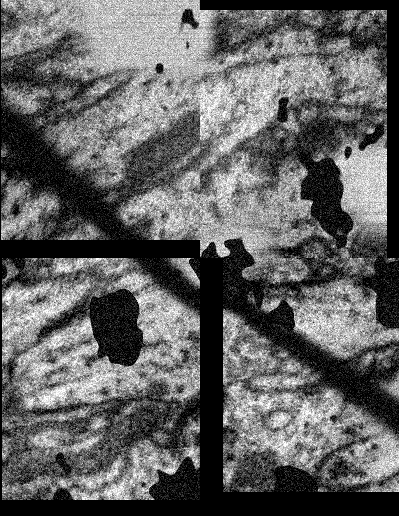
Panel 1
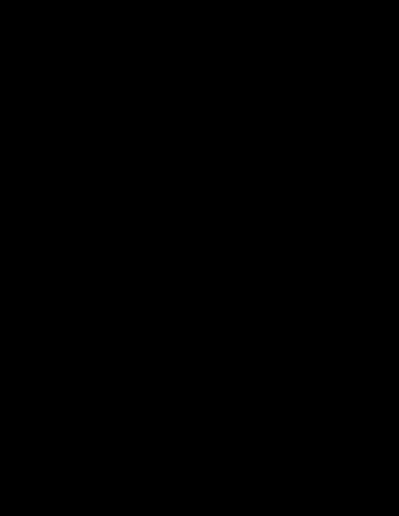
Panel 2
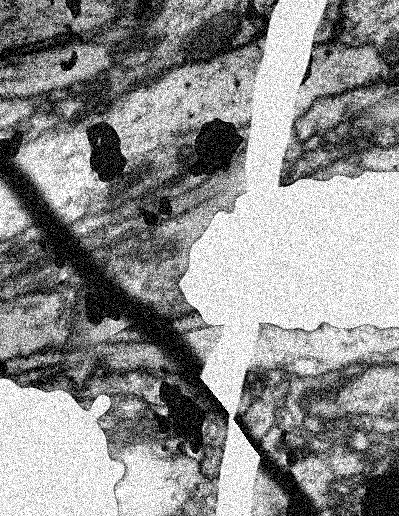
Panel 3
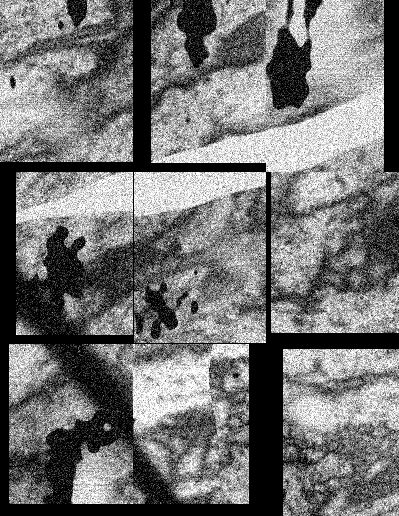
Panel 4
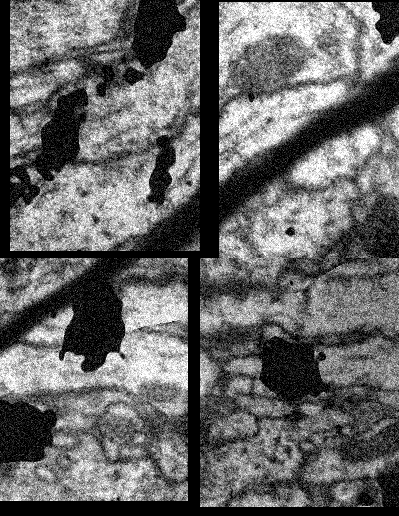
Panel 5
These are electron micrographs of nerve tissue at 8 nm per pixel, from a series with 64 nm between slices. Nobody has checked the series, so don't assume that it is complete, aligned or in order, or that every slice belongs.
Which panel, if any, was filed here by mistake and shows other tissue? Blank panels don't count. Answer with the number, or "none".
none

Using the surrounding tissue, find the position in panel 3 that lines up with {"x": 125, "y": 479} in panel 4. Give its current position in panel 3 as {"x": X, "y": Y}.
{"x": 112, "y": 436}

